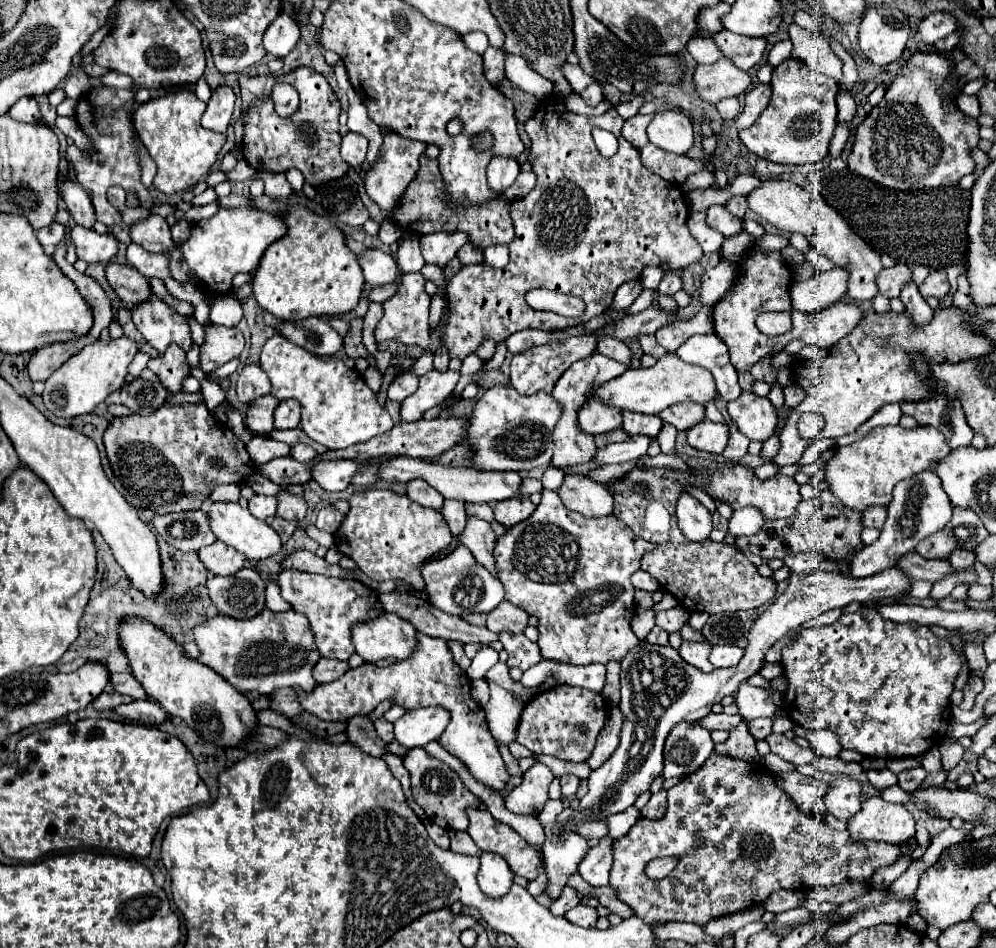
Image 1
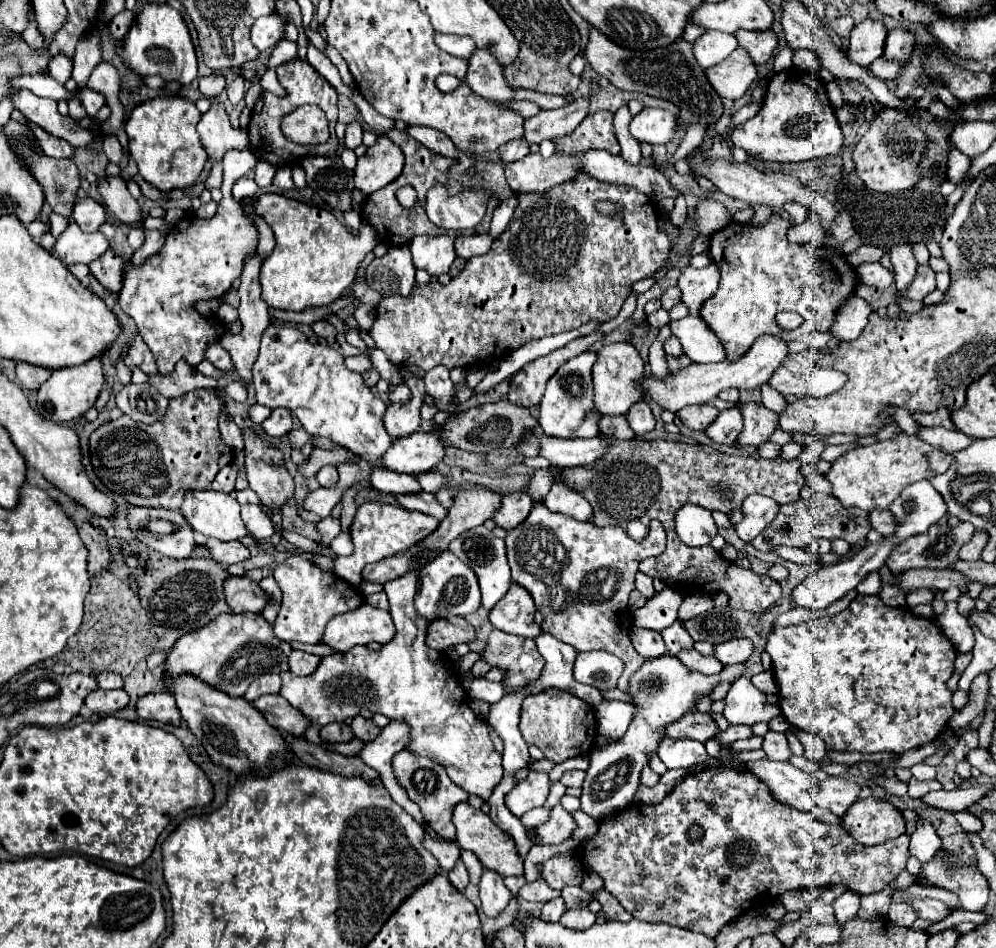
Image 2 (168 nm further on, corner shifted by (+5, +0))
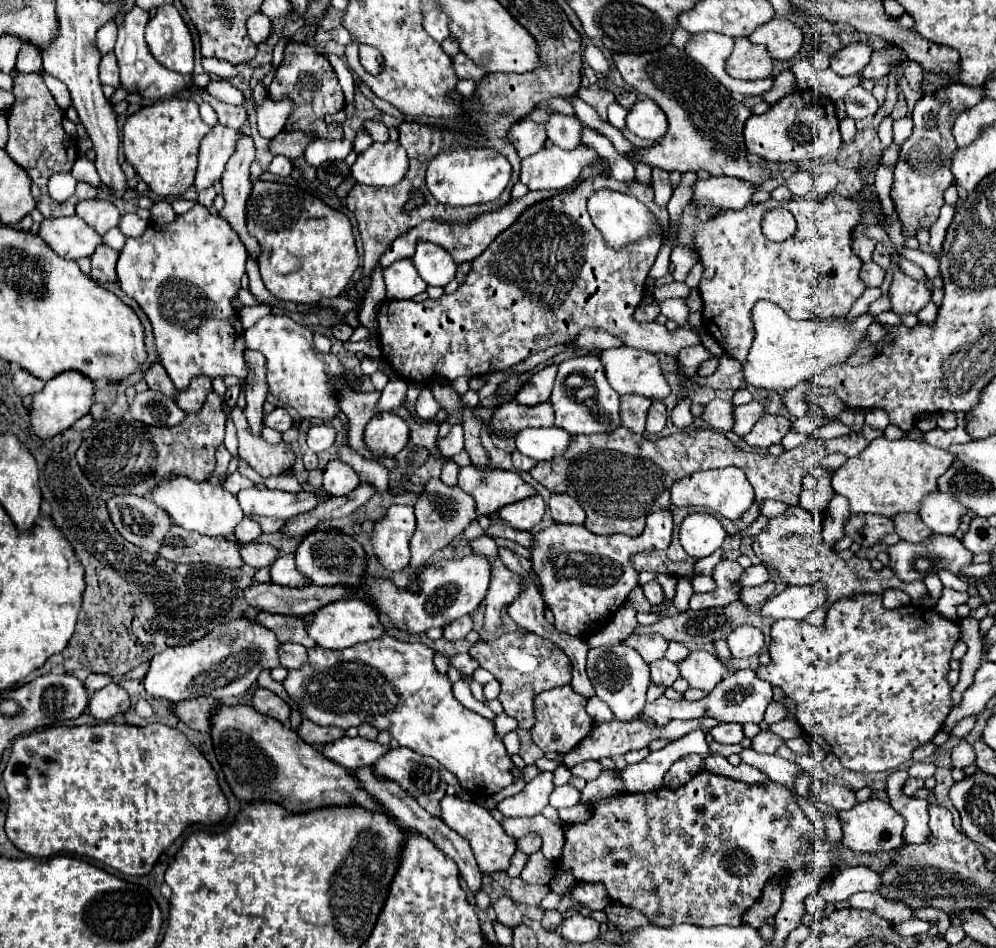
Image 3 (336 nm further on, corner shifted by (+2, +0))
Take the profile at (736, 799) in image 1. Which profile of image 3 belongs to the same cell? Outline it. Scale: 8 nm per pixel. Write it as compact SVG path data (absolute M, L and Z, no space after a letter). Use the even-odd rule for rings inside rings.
M700 771L696 773L696 777L692 777L686 785L678 787L678 789L658 789L658 791L650 791L650 793L624 793L622 797L610 797L610 801L600 801L598 805L592 807L592 817L582 825L568 825L564 827L566 833L566 843L564 843L564 853L560 859L560 865L568 871L574 873L574 877L578 881L590 881L590 883L604 883L606 891L610 895L610 899L620 901L626 907L632 907L640 913L646 913L646 917L650 919L650 923L666 927L666 925L676 925L676 923L692 923L692 925L700 925L700 927L716 927L716 925L740 925L742 923L742 915L750 909L750 905L754 901L758 901L758 897L762 895L764 887L778 875L792 875L798 869L806 869L810 871L816 879L826 879L830 875L836 875L848 867L868 867L874 873L884 873L888 867L892 867L896 863L898 853L896 851L880 851L874 855L868 853L856 853L848 847L842 845L842 841L838 841L836 845L830 845L826 841L826 833L822 827L814 827L810 823L810 819L806 817L806 813L798 807L794 795L786 789L782 789L782 785L776 785L772 781L768 783L760 783L760 785L748 785L748 783L740 783L722 775L714 775L710 771Z

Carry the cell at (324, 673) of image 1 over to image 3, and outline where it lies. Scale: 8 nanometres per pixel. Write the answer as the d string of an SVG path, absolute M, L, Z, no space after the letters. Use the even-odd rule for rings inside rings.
M284 643L280 645L280 663L286 669L300 669L308 663L308 651L302 645L296 643Z

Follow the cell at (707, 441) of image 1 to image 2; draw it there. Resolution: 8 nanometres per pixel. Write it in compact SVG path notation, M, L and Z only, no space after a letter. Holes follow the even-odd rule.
M739 405L725 409L719 413L719 417L713 421L713 425L705 431L715 443L723 445L733 445L737 441L737 435L743 429L743 417Z

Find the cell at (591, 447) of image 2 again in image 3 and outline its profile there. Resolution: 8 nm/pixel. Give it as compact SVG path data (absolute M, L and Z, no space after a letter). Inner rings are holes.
M538 427L524 429L516 437L516 449L534 459L534 461L550 461L568 451L572 443L572 435L558 427Z

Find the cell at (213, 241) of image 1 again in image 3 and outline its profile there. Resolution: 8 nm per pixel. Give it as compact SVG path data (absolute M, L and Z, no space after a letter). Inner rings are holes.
M198 205L168 225L150 223L140 239L128 239L118 259L118 283L152 323L162 367L178 391L192 377L246 377L240 321L230 305L246 273L246 247L222 217Z

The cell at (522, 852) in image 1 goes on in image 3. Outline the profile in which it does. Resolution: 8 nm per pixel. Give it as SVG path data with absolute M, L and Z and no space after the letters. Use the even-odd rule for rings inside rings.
M444 797L442 799L442 821L456 829L458 835L462 835L464 839L468 839L468 843L472 845L476 863L480 867L482 873L494 873L494 871L508 871L510 867L510 859L516 853L516 839L510 837L502 825L490 815L488 809L484 809L482 805L474 803L474 801L462 801L458 797Z

